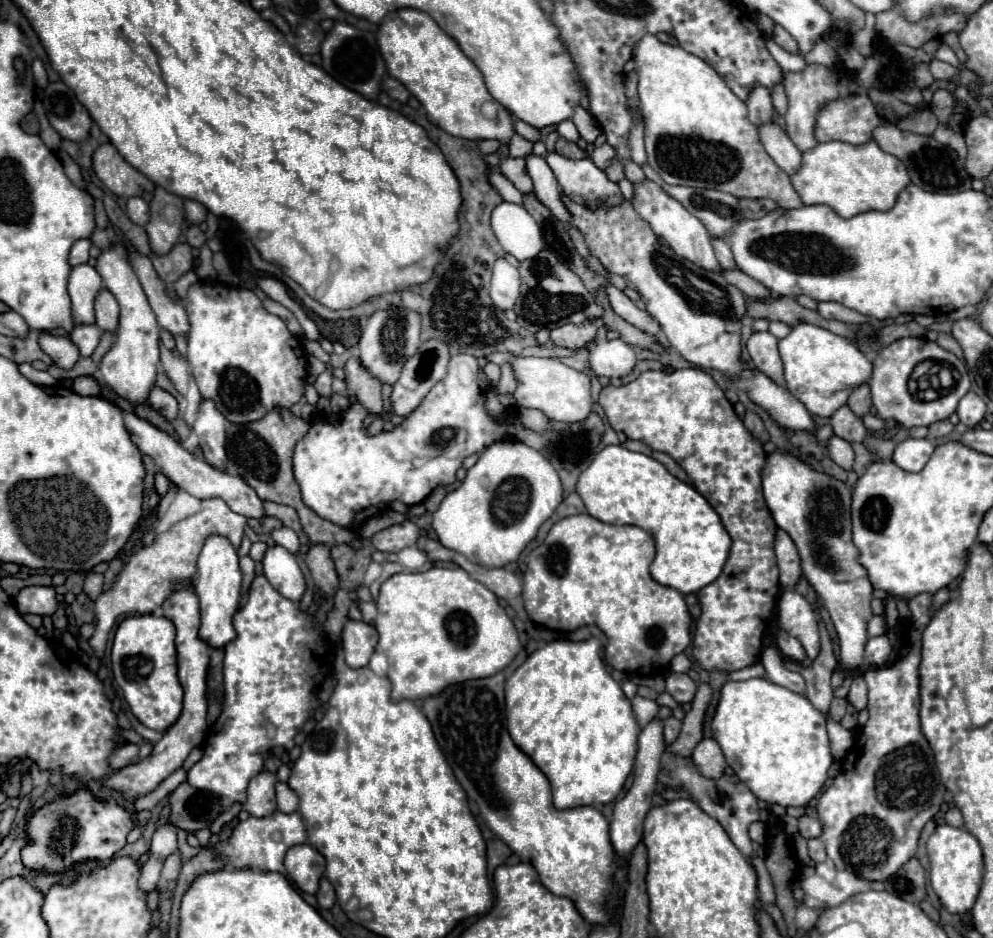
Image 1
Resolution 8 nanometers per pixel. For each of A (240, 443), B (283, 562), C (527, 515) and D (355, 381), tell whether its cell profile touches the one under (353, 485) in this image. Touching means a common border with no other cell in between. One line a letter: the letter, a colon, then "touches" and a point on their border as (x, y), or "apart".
A: touches (296, 480)
B: apart
C: touches (517, 440)
D: touches (363, 406)

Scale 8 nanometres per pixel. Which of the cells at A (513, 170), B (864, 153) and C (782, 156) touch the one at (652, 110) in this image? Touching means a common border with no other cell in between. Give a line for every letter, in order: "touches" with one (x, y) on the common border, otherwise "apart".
A: apart
B: touches (795, 190)
C: touches (768, 154)

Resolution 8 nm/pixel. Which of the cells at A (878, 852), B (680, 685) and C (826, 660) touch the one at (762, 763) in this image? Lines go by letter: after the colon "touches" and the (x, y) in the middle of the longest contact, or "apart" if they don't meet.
A: touches (823, 788)
B: apart
C: touches (814, 706)

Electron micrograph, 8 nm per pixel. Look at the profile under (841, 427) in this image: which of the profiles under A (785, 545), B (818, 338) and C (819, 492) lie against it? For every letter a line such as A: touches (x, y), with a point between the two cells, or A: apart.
A: apart
B: touches (836, 410)
C: apart

